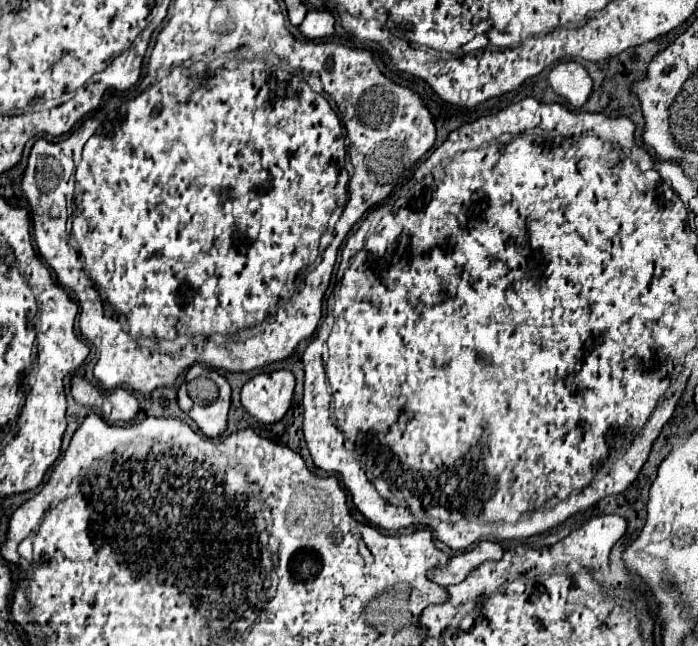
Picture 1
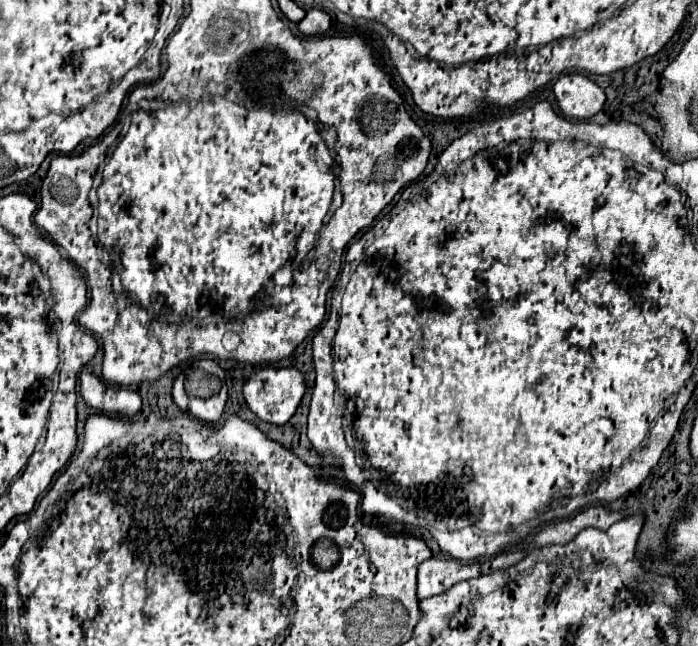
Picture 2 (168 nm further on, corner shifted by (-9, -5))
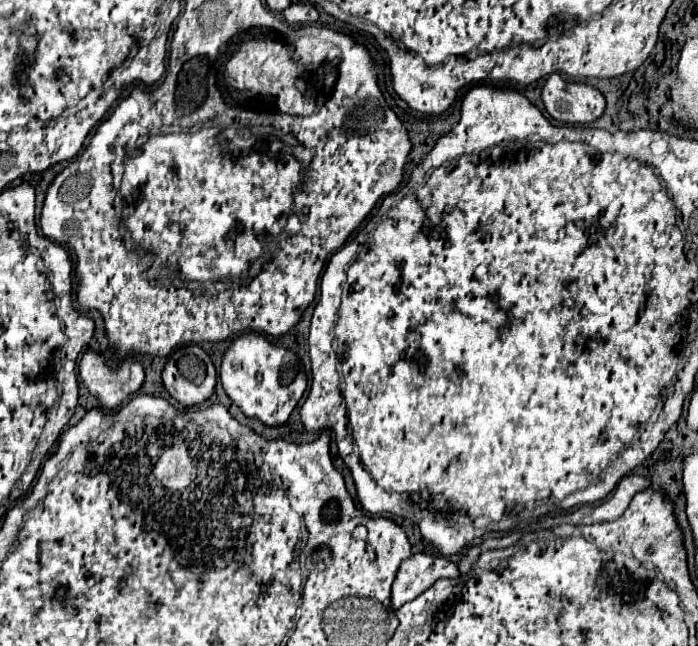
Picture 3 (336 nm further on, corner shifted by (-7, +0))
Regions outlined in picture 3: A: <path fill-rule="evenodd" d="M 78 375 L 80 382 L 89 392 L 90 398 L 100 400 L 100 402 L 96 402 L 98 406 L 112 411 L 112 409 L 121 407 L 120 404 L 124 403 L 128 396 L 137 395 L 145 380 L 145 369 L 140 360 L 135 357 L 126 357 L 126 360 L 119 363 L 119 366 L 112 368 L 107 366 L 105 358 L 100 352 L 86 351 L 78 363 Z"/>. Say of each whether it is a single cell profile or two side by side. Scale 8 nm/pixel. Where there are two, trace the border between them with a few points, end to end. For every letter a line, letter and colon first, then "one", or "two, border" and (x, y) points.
A: one

